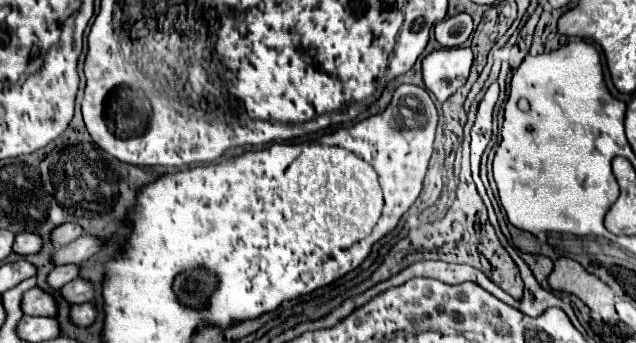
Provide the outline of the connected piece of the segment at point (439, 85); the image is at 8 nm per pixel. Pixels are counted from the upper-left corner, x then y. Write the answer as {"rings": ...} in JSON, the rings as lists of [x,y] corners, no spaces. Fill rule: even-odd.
{"rings":[[[454,47],[438,49],[422,59],[422,79],[428,93],[444,103],[452,93],[456,93],[468,79],[472,65],[472,49]]]}

